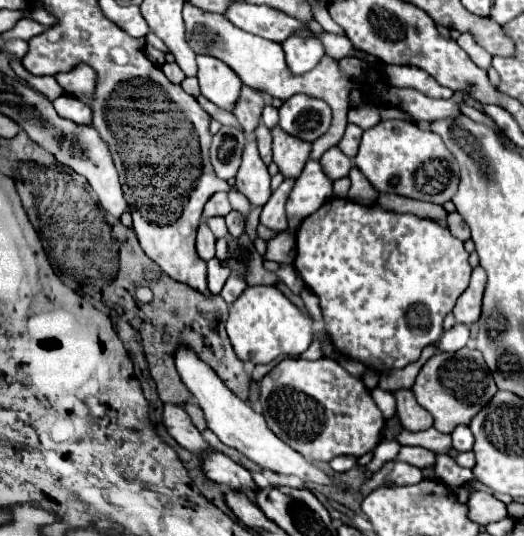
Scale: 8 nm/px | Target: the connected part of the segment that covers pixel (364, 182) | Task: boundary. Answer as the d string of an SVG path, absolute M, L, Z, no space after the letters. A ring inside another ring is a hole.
M352 165L348 177L350 177L350 181L352 181L352 187L350 187L350 193L348 193L350 199L354 199L354 201L358 201L358 203L364 203L364 205L376 203L376 197L378 197L376 189L374 189L374 187L370 185L370 181L358 171L356 165Z

